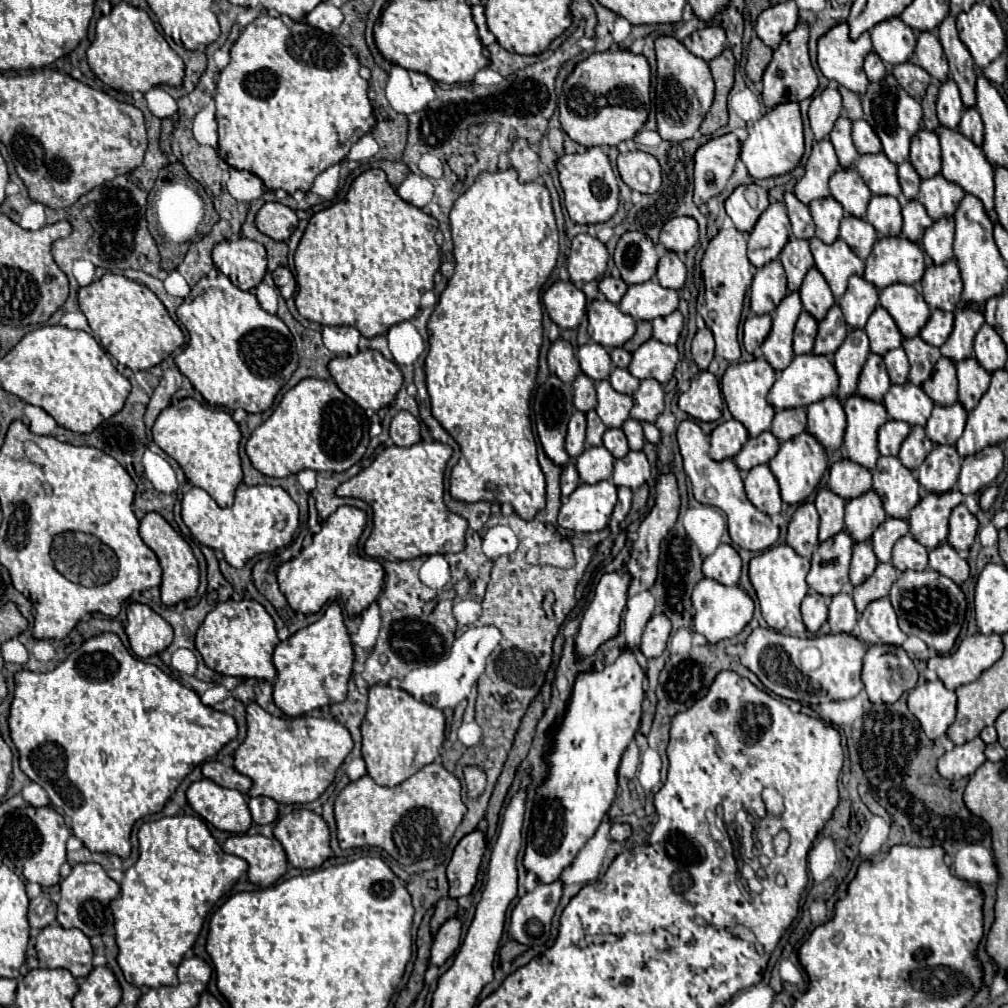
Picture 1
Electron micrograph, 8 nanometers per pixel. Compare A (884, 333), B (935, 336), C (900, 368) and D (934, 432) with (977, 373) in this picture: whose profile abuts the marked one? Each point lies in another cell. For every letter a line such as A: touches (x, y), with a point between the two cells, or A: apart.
A: apart
B: apart
C: apart
D: touches (962, 404)

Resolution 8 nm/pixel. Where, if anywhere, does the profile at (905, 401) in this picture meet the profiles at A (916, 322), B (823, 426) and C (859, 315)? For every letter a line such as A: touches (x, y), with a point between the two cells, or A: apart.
A: apart
B: apart
C: apart

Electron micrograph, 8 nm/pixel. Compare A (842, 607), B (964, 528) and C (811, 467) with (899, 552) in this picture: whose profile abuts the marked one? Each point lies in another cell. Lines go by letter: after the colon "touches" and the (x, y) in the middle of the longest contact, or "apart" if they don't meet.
A: apart
B: apart
C: apart

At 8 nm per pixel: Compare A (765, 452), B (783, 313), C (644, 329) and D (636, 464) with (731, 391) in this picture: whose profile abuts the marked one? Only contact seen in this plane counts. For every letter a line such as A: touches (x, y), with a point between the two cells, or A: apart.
A: touches (760, 432)
B: touches (769, 363)
C: apart
D: apart

